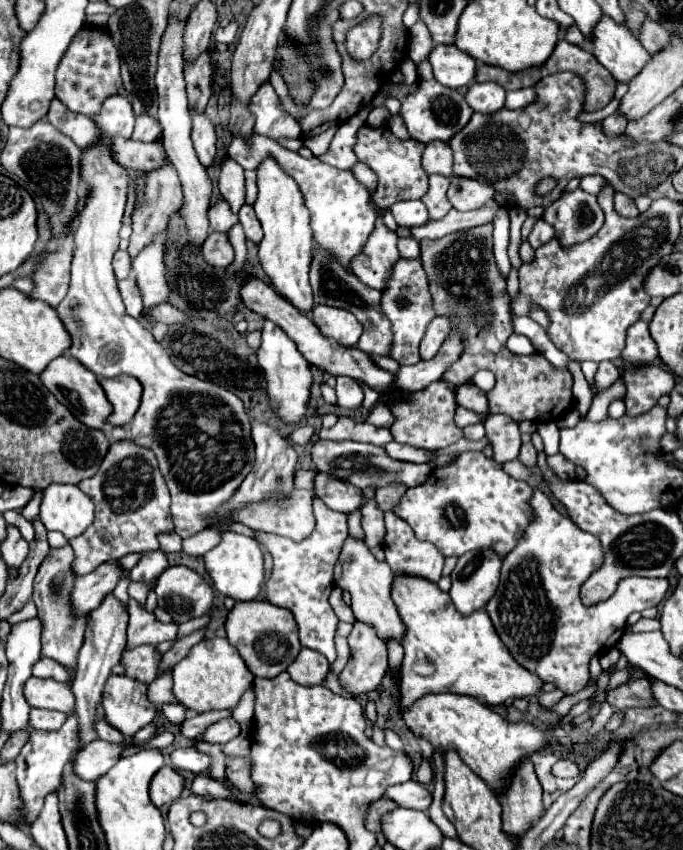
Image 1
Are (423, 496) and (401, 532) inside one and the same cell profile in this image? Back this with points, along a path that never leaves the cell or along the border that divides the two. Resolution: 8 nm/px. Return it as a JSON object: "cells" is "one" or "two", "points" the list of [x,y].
{"cells":"two","points":[[392,511],[411,526],[417,540],[434,544],[444,558]]}

